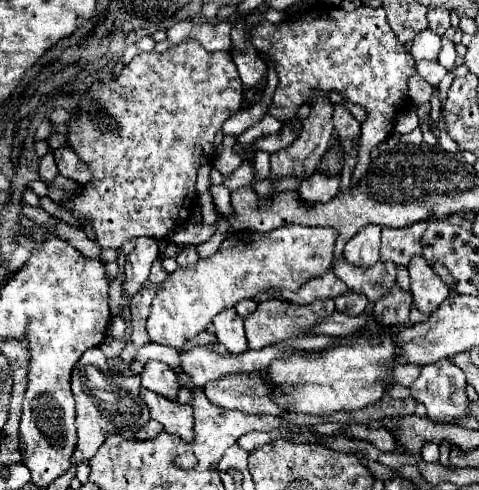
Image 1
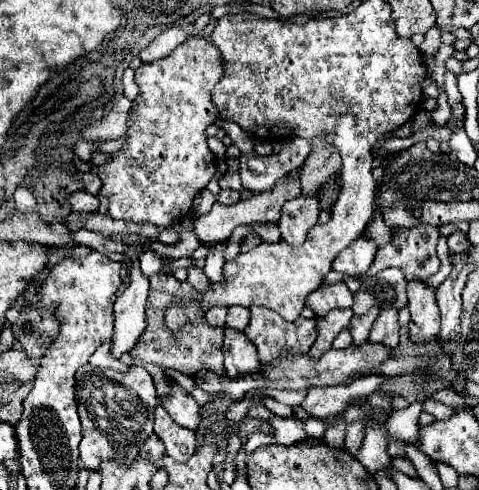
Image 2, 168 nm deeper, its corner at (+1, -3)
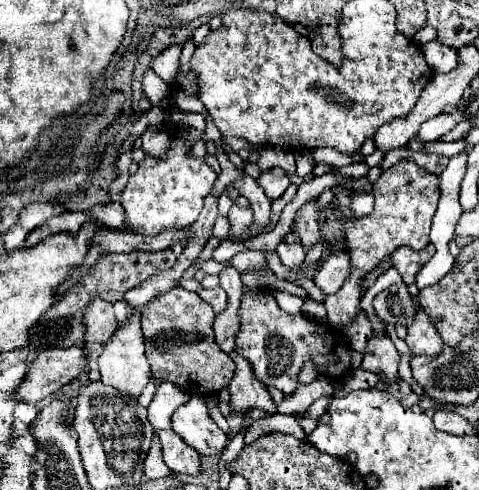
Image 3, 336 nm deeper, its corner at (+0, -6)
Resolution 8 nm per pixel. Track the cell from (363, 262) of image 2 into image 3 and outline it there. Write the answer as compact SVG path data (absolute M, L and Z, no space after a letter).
M338 252L338 254L330 254L322 262L312 282L328 296L328 294L336 294L342 288L342 282L348 278L348 274L350 274L350 256L348 252Z

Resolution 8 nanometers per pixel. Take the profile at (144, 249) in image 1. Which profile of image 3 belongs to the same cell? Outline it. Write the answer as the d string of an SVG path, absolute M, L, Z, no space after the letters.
M128 306L128 320L122 328L118 328L108 344L104 346L104 352L98 356L98 366L102 374L102 384L108 384L116 388L120 394L130 394L132 398L138 398L144 390L144 386L150 382L150 366L144 356L144 336L140 328L140 310Z

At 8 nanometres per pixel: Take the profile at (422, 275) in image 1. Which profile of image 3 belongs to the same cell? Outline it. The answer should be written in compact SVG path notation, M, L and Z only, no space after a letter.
M418 306L418 312L414 316L414 324L408 326L408 336L406 336L406 344L412 350L412 354L420 356L438 356L444 350L444 342L438 336L436 328L432 326L430 318L426 316L426 312Z

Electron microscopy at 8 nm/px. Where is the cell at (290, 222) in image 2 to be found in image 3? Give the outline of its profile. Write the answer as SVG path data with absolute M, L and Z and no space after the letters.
M292 232L288 234L288 238L286 238L282 244L278 244L276 252L278 252L278 256L280 256L280 260L282 260L282 264L284 264L286 268L296 268L296 266L300 266L300 264L304 262L304 258L306 258L304 248L302 248L302 244L300 244L300 238L296 238Z

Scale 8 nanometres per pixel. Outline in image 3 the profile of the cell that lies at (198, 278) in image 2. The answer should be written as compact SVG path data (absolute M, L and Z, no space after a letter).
M202 288L198 294L200 294L200 298L202 298L204 302L208 302L208 304L212 306L212 310L214 310L216 316L218 316L220 312L224 312L226 306L228 306L228 296L226 296L226 292L224 292L222 288L212 288L212 290Z

